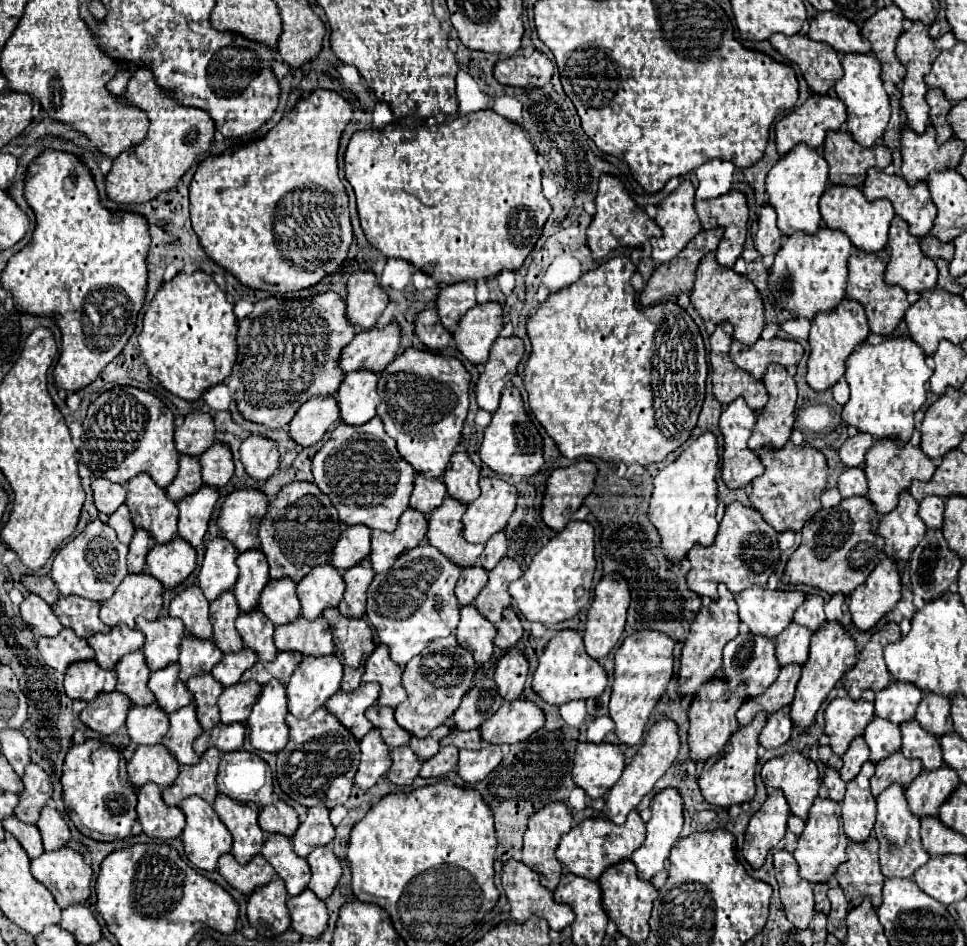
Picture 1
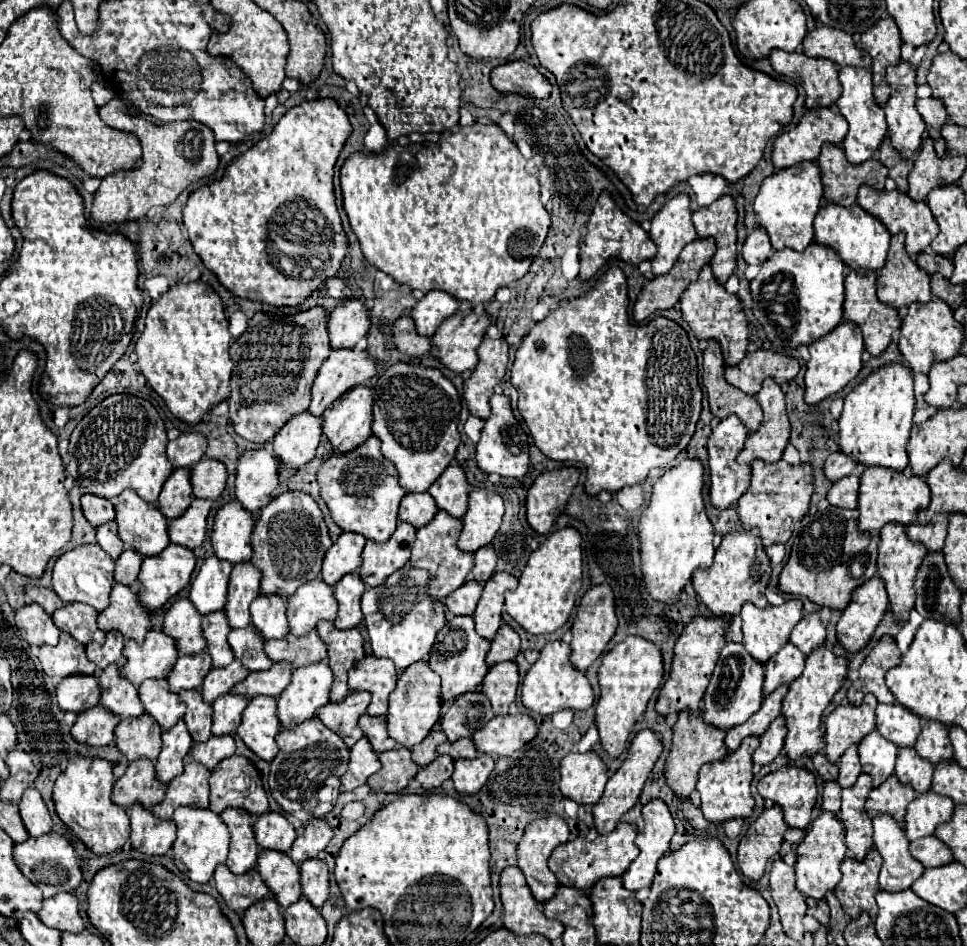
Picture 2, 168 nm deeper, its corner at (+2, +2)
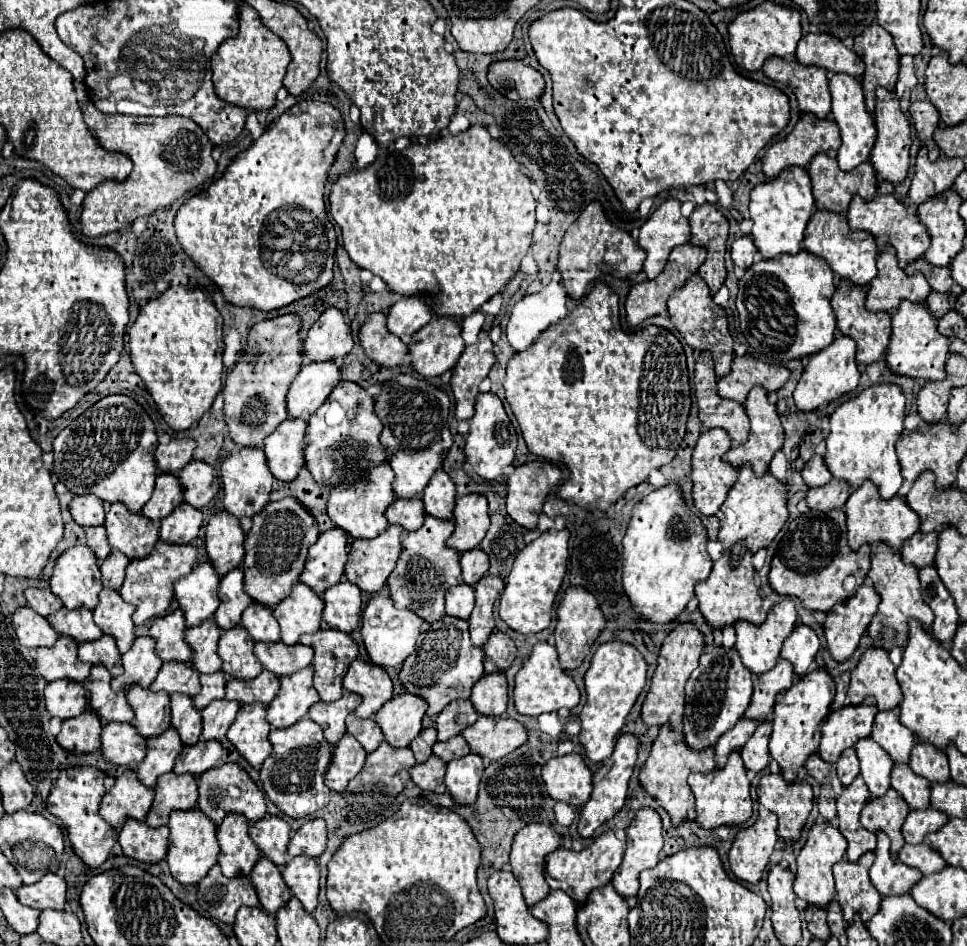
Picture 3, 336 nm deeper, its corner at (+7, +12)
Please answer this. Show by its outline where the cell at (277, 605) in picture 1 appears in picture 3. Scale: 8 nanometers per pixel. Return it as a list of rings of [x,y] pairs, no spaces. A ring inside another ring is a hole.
[[[257,602],[247,606],[241,618],[241,626],[249,632],[253,642],[277,642],[279,640],[279,626],[277,620],[273,618],[273,612]]]

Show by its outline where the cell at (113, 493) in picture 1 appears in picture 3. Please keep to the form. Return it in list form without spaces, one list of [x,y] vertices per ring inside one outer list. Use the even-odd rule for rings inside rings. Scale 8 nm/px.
[[[91,494],[89,496],[75,496],[69,504],[69,512],[71,512],[71,518],[83,528],[101,526],[105,520],[105,508],[103,508],[101,500],[93,498]]]

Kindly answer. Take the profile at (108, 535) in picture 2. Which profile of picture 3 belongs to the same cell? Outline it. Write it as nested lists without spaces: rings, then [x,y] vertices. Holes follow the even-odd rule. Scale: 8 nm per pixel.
[[[93,526],[93,528],[87,528],[87,546],[93,550],[95,558],[99,558],[99,562],[111,552],[109,544],[107,544],[107,530],[105,526]]]

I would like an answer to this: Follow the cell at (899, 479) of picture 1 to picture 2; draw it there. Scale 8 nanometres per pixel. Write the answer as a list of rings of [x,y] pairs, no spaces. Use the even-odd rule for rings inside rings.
[[[864,468],[860,476],[860,496],[858,496],[858,526],[864,532],[880,532],[888,522],[900,522],[908,526],[914,522],[916,512],[930,504],[930,488],[924,476],[914,476],[908,468],[904,472],[894,472],[894,468]]]

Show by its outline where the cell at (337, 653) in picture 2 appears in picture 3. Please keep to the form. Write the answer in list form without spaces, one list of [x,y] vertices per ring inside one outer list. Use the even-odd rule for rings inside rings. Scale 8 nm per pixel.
[[[317,630],[315,634],[305,634],[301,638],[301,644],[311,646],[313,652],[315,652],[315,658],[313,658],[313,668],[315,668],[313,686],[319,692],[321,700],[323,702],[333,702],[333,700],[341,698],[343,676],[347,674],[349,664],[357,658],[357,644],[353,642],[353,638],[345,632],[339,632],[339,630]]]

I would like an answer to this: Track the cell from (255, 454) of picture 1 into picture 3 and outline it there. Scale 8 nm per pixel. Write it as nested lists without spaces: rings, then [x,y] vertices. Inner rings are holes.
[[[241,448],[239,452],[225,458],[221,464],[221,480],[223,480],[223,504],[225,512],[233,514],[235,518],[249,516],[261,512],[261,508],[269,502],[269,492],[273,486],[273,476],[265,464],[265,454],[261,448]]]

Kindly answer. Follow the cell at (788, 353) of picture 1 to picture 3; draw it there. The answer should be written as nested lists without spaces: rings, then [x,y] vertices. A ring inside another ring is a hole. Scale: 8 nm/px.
[[[741,356],[733,360],[731,374],[717,382],[717,394],[721,398],[745,404],[747,394],[753,386],[761,386],[767,394],[771,394],[779,390],[787,380],[789,380],[787,368],[775,368],[755,358]]]

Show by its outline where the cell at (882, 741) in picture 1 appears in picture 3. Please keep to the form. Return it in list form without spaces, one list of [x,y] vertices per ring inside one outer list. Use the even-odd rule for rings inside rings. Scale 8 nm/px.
[[[863,738],[857,742],[855,750],[861,762],[861,776],[871,792],[871,798],[885,796],[885,792],[891,788],[889,778],[893,760],[889,754],[885,754],[885,750],[881,750],[881,746],[877,746],[877,742],[873,742],[873,738]]]

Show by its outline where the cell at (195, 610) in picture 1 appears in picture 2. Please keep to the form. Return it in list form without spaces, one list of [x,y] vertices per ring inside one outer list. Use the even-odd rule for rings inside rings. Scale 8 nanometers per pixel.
[[[176,598],[164,614],[164,628],[168,636],[176,640],[182,654],[198,654],[206,648],[202,636],[202,614],[194,610],[190,598]]]

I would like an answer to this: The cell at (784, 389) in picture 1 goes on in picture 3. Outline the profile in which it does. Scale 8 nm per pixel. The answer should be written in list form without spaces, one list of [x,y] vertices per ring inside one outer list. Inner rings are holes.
[[[755,386],[745,402],[745,412],[749,416],[751,428],[749,428],[749,438],[745,444],[741,444],[739,448],[731,448],[729,452],[725,452],[725,462],[729,462],[733,468],[741,468],[743,464],[749,464],[753,468],[753,472],[757,476],[763,476],[767,472],[767,466],[771,462],[771,458],[775,456],[775,452],[783,446],[783,426],[779,422],[779,414],[777,408],[773,404],[769,404],[767,394],[763,388]]]

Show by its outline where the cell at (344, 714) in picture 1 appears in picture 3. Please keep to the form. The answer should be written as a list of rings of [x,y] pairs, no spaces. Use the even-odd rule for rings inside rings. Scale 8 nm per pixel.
[[[345,692],[335,702],[317,702],[309,710],[307,716],[323,728],[323,736],[325,736],[325,740],[329,744],[337,744],[341,740],[341,736],[345,734],[345,718],[347,718],[347,714],[355,712],[359,702],[361,702],[361,698],[357,694]]]

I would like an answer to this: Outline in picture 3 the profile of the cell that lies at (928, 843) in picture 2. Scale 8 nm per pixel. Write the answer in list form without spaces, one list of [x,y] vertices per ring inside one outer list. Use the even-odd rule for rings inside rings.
[[[925,842],[923,844],[917,844],[917,846],[905,844],[903,850],[899,852],[899,860],[903,864],[911,866],[911,868],[921,870],[923,876],[925,874],[935,874],[937,870],[943,870],[947,866],[945,860],[939,854],[935,854]]]

